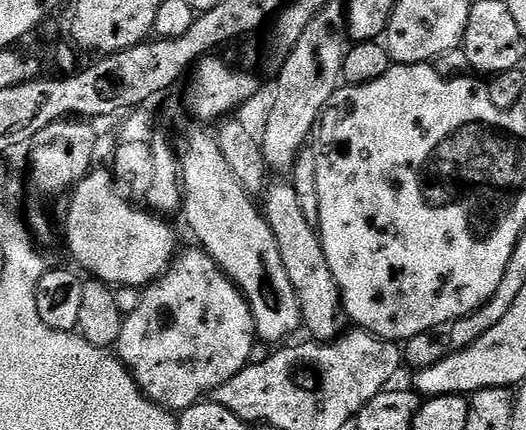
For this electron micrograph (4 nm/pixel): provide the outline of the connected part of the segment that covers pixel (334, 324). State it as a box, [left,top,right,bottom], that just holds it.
[262,179,346,341]

